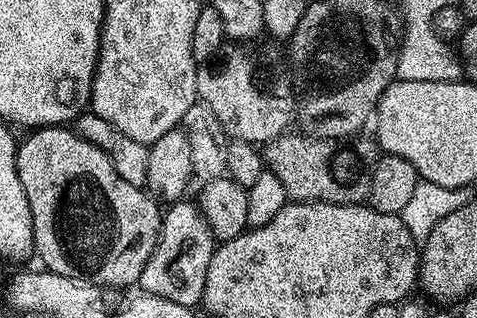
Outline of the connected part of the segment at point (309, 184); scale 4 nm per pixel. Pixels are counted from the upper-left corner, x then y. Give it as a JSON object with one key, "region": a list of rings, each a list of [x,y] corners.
{"region":[[[281,134],[265,143],[264,166],[276,176],[276,180],[280,180],[287,199],[296,202],[327,202],[341,206],[361,203],[368,192],[368,176],[360,176],[358,188],[348,188],[354,186],[354,176],[350,176],[348,182],[344,178],[342,190],[338,182],[332,182],[332,176],[328,172],[328,152],[328,148],[314,146],[310,140]]]}

